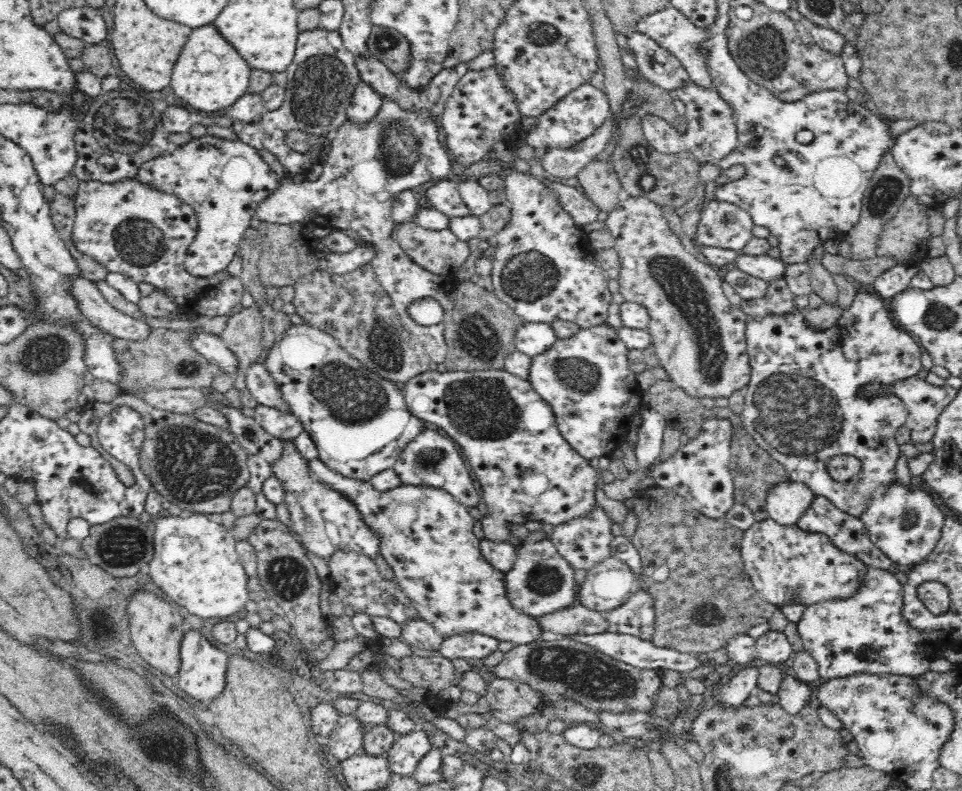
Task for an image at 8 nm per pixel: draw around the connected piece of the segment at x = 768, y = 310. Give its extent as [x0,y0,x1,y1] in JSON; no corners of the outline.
[740,279,797,318]

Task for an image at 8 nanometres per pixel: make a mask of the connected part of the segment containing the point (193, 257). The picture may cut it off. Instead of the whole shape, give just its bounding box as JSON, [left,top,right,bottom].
[138,135,282,276]

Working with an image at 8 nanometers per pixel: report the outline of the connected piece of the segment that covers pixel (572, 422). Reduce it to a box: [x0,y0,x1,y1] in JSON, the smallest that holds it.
[529,323,642,461]

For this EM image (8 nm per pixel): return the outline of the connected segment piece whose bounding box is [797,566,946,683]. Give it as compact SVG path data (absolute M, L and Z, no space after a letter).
M868 566L863 583L847 599L807 606L797 622L805 650L816 660L819 682L860 673L914 677L930 670L946 644L940 632L918 630L902 614L903 584L894 570Z

